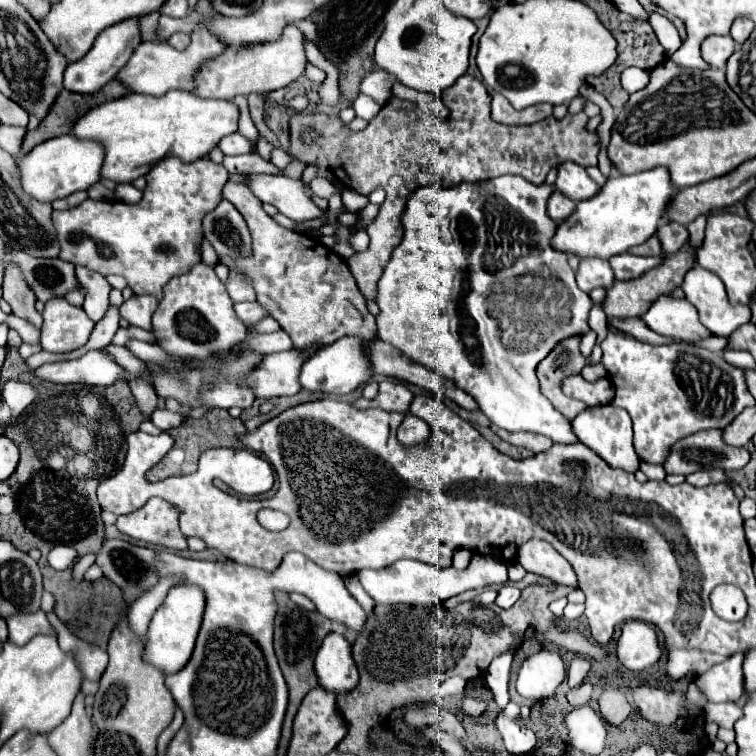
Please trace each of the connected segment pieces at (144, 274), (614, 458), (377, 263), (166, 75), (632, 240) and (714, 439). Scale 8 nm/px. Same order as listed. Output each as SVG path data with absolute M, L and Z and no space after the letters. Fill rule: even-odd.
M168 156L160 160L146 174L144 196L138 204L124 204L118 200L84 200L80 206L52 212L52 222L58 232L60 242L60 260L86 266L88 270L100 272L102 276L118 274L126 278L128 286L134 294L152 294L156 298L162 296L164 284L180 274L190 272L200 262L200 246L202 246L202 218L212 212L222 202L222 188L228 182L228 172L222 164L212 162L208 156L196 162L182 162L176 156Z
M612 404L586 408L574 418L572 426L578 440L602 456L612 468L624 468L626 472L634 472L638 468L640 458L632 446L632 420L624 408L616 408Z
M464 74L453 86L447 88L447 105L450 108L450 116L444 122L426 118L416 102L408 102L408 100L400 100L396 96L392 96L382 110L378 112L378 116L374 116L368 122L368 128L362 132L350 132L346 124L342 122L339 116L324 116L324 114L296 114L290 120L290 156L296 158L286 170L284 174L290 178L300 178L302 170L308 164L318 164L319 167L326 166L334 172L334 176L346 186L352 188L360 194L370 194L372 188L384 188L386 190L386 204L382 204L380 214L372 220L372 224L368 224L366 232L370 236L370 246L364 252L356 252L354 256L350 256L348 266L352 270L352 276L360 288L360 292L364 294L366 300L376 300L376 284L392 256L392 250L400 244L402 240L402 226L400 226L400 214L404 210L406 198L412 190L420 188L420 186L428 186L428 184L438 184L438 186L454 186L460 182L478 182L478 180L488 180L488 178L496 178L502 174L518 174L522 178L526 178L528 182L544 182L546 174L562 164L564 160L576 160L580 166L596 166L598 164L598 152L600 152L600 138L598 132L590 132L586 128L588 124L588 116L584 112L574 114L574 116L566 116L564 120L554 120L552 116L536 122L532 126L504 126L500 122L494 122L490 116L490 92L486 90L486 86L480 80ZM306 128L314 128L316 130L316 140L312 144L302 142L302 132Z
M196 28L192 32L192 42L184 50L172 48L168 42L142 42L128 64L116 74L116 80L122 82L128 92L132 94L146 94L146 96L162 96L168 90L190 90L192 76L200 68L200 64L212 56L218 56L226 44L214 36L208 28Z
M652 168L632 176L612 174L596 196L578 202L574 212L558 224L550 244L554 250L568 256L610 260L646 242L656 232L658 220L674 192L676 188L670 184L666 168Z
M720 430L696 432L686 438L680 438L668 452L664 460L666 474L692 474L696 470L714 466L714 468L742 468L750 460L746 448L732 448L722 442Z

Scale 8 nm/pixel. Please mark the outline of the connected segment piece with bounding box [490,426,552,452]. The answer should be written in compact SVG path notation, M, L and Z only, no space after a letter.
M490 426L490 430L494 434L498 434L502 440L514 444L514 446L522 446L528 448L532 452L544 452L548 446L552 446L552 440L538 436L538 434L528 434L528 432L508 432L508 430L498 430L496 426Z

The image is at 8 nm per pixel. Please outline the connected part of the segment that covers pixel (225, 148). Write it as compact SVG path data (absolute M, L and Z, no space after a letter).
M234 132L234 134L228 134L226 138L222 138L222 140L218 142L218 148L220 148L226 156L228 156L228 154L248 154L250 148L252 148L252 144L250 144L242 134Z

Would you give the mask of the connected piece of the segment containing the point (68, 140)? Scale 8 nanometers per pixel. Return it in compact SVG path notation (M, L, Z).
M58 136L56 140L46 140L32 148L26 156L16 160L18 178L22 190L38 202L54 202L66 198L72 192L86 190L100 180L100 164L104 160L104 150L96 142L78 140L74 136Z

